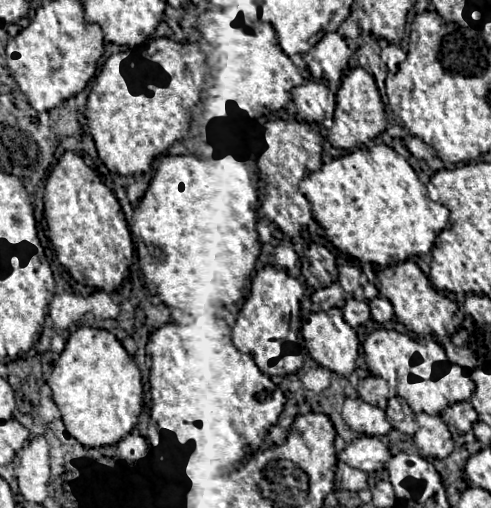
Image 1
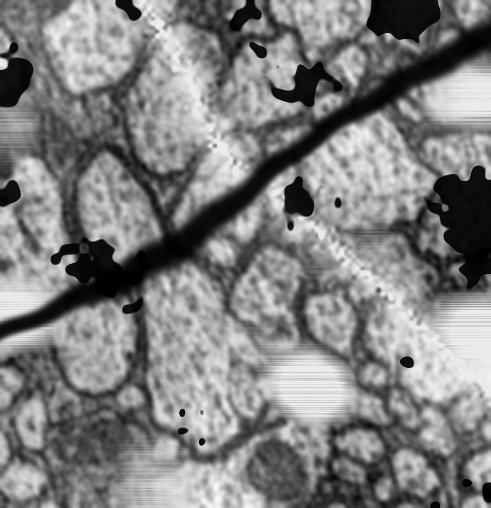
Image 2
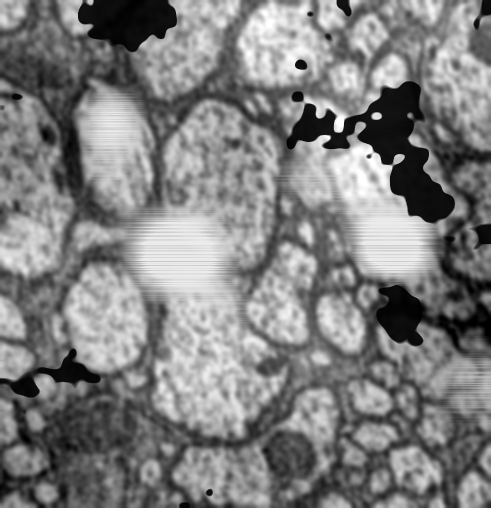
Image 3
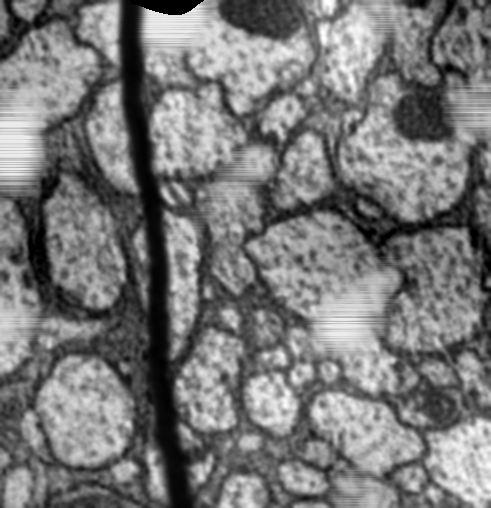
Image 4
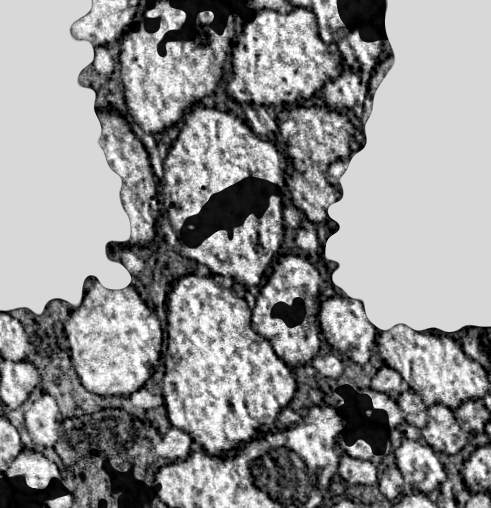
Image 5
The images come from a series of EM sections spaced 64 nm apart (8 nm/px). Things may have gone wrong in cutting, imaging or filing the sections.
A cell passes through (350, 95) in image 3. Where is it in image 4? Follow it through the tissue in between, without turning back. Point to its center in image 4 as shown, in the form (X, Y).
(261, 160)

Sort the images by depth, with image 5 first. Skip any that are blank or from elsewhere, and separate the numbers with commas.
5, 2, 1, 4, 3

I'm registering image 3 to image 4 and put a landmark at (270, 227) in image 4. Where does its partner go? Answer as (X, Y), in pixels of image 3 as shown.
(354, 145)

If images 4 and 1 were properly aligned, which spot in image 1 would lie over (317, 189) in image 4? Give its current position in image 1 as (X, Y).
(373, 127)

